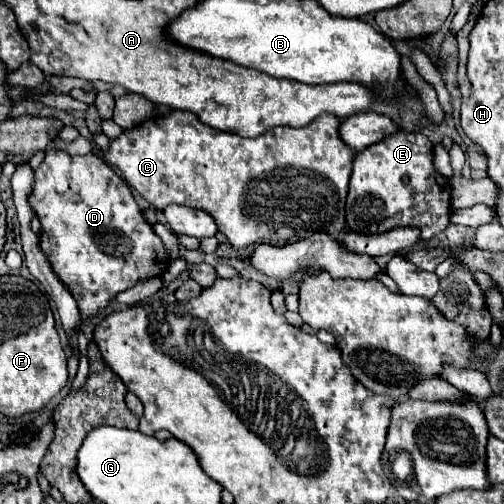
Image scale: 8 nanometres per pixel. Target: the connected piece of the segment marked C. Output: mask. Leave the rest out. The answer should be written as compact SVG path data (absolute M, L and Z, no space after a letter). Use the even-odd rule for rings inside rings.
M170 110L132 130L124 130L110 142L108 152L100 150L100 156L116 166L122 178L152 204L152 208L142 212L150 224L158 222L158 210L164 210L168 204L182 204L208 212L234 248L246 248L258 242L280 244L286 240L304 240L314 232L338 236L346 228L344 204L354 150L346 148L340 140L338 126L340 120L334 114L320 114L302 128L274 126L258 138L242 138L202 124L192 112Z

